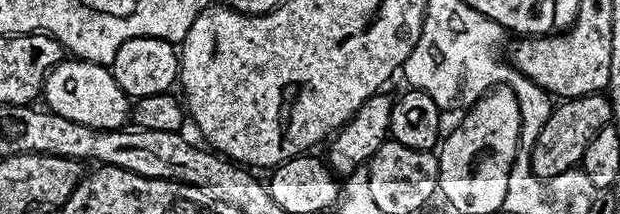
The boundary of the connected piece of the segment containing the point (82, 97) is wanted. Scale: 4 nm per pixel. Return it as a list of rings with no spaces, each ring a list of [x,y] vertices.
[[[78,58],[64,59],[47,76],[43,83],[41,100],[50,111],[61,114],[61,118],[69,118],[78,124],[84,124],[90,128],[121,128],[129,120],[129,97],[117,86],[110,67],[95,64],[92,60],[81,60]]]

